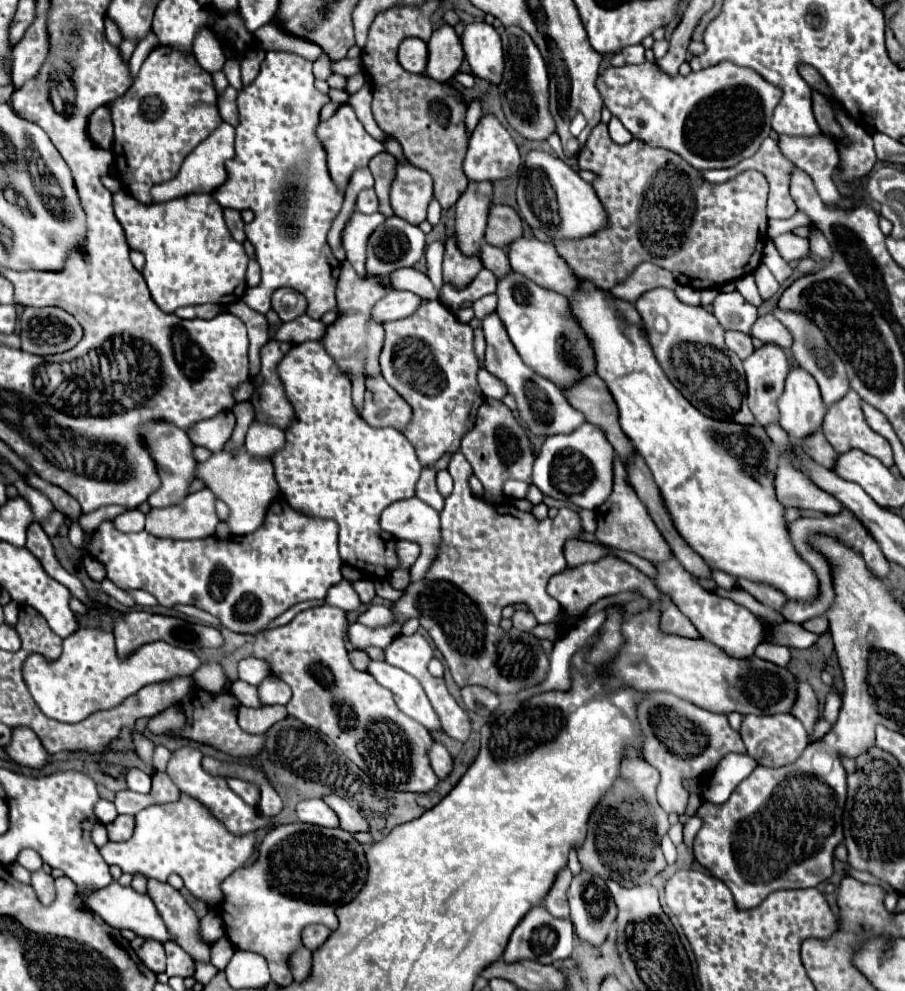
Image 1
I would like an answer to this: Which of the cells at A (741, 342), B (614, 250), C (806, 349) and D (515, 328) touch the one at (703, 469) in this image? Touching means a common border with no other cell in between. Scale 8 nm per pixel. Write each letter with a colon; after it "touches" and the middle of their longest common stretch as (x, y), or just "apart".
A: apart
B: touches (595, 284)
C: apart
D: touches (585, 333)

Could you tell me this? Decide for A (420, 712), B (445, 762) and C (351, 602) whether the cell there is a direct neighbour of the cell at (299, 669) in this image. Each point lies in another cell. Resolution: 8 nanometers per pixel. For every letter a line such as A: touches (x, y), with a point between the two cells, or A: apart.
A: touches (399, 706)
B: touches (430, 761)
C: touches (336, 606)

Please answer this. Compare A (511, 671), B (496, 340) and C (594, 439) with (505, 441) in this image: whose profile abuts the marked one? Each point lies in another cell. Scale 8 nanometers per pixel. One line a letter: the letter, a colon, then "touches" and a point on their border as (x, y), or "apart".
A: touches (467, 460)
B: touches (524, 426)
C: touches (532, 468)

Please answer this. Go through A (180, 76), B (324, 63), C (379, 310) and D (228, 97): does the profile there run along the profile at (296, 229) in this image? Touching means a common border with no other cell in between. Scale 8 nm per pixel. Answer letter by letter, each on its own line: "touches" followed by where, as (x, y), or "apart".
A: touches (182, 161)
B: touches (312, 71)
C: apart
D: touches (237, 113)

